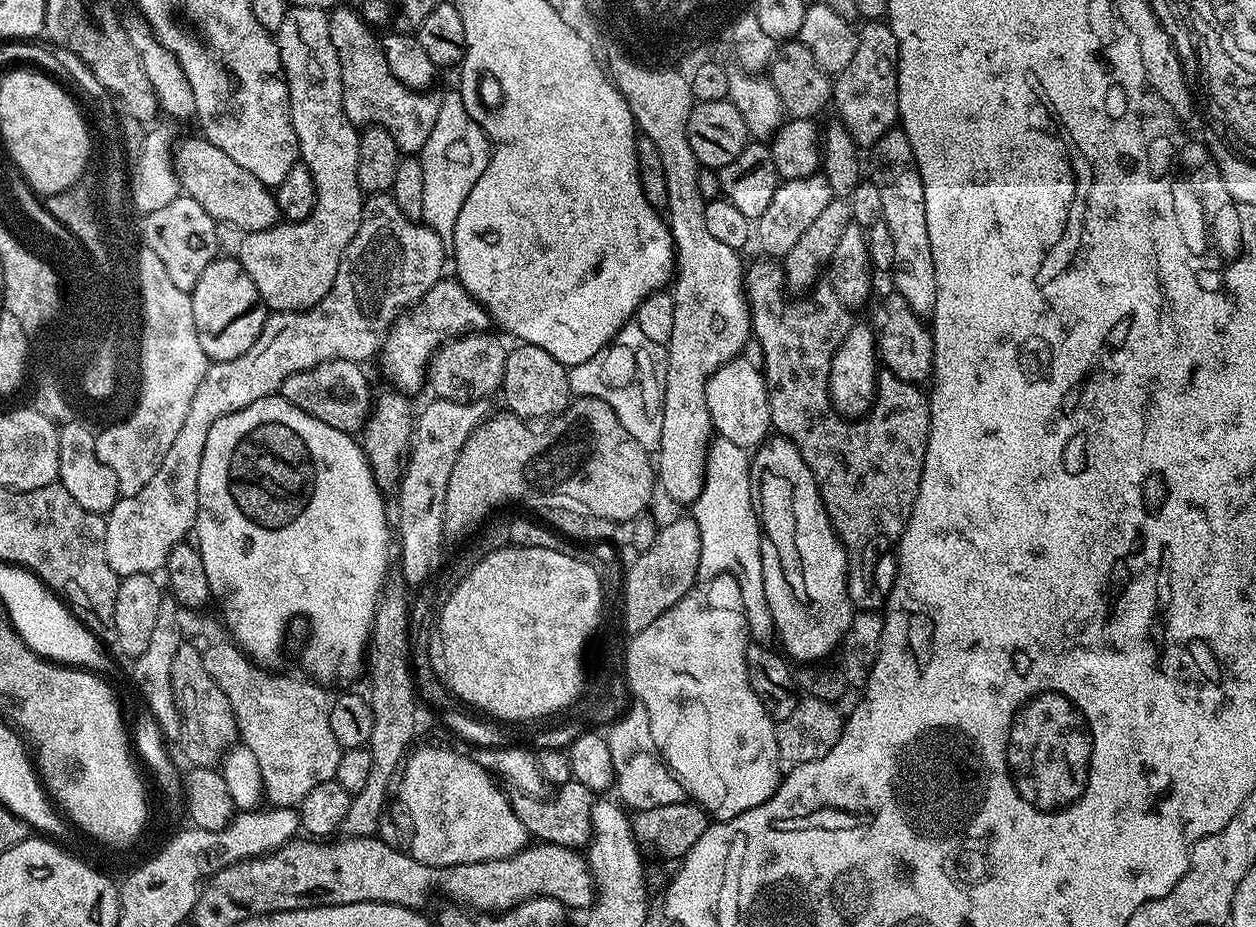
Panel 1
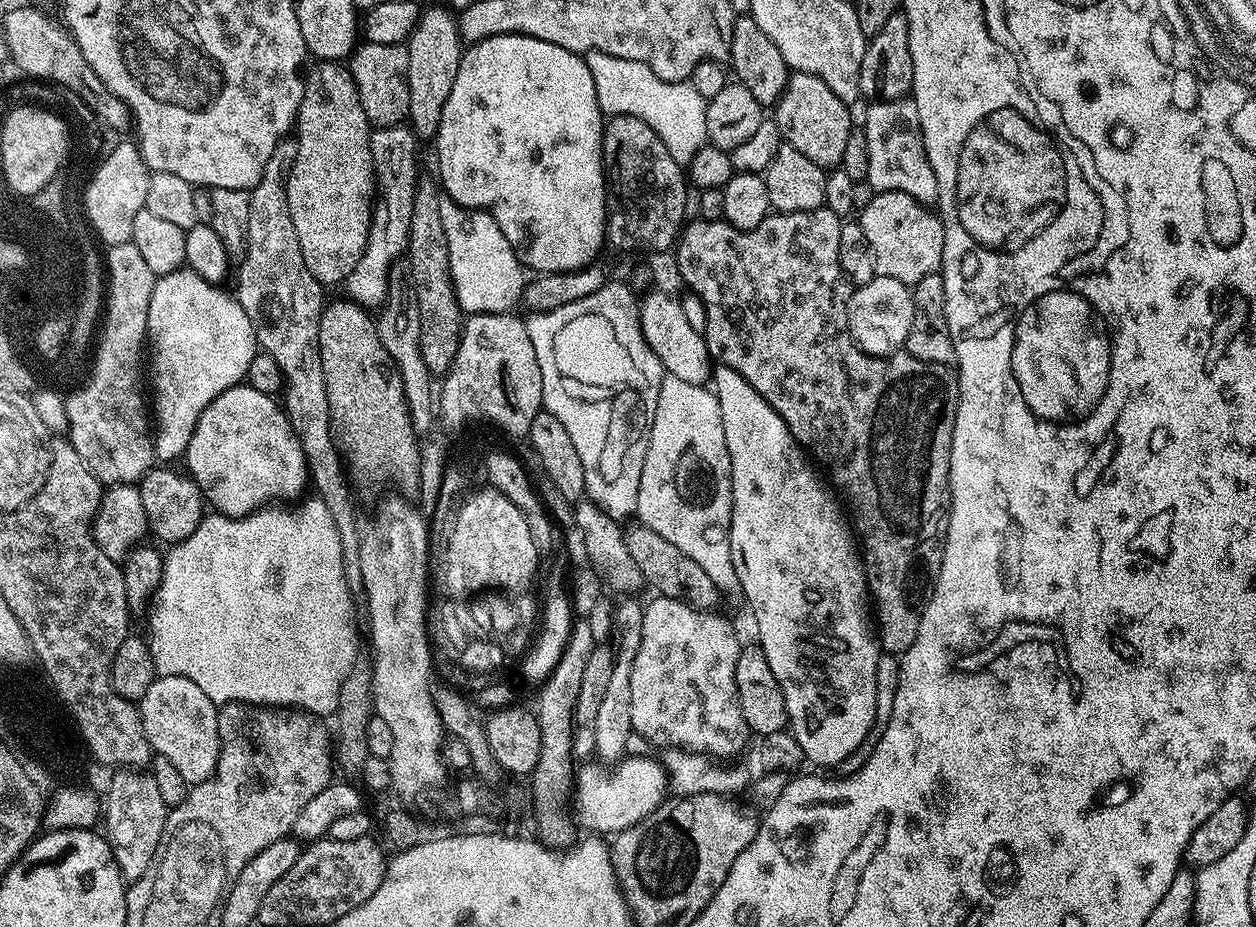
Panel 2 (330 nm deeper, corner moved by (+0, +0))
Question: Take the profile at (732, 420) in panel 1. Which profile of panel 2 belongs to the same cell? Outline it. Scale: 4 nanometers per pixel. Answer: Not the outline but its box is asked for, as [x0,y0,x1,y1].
[639,292,713,385]

